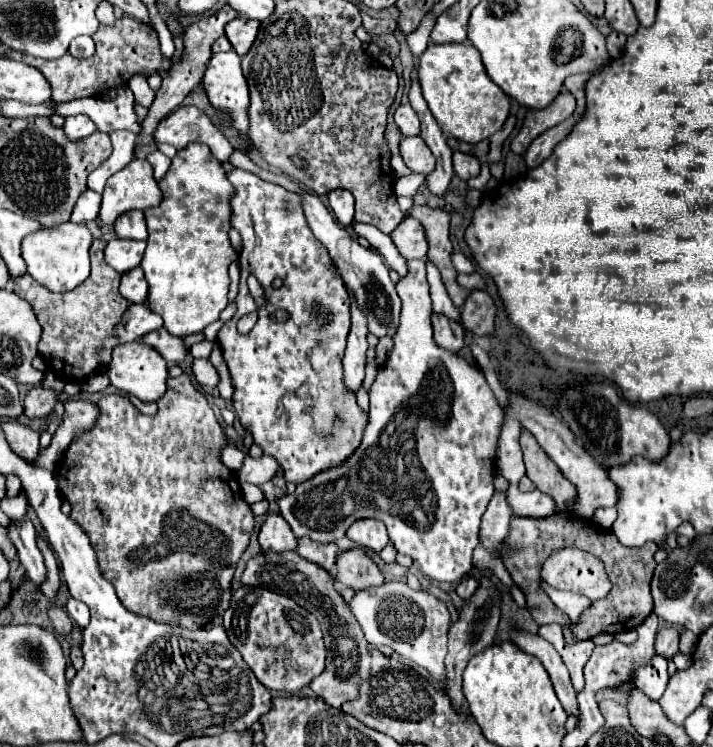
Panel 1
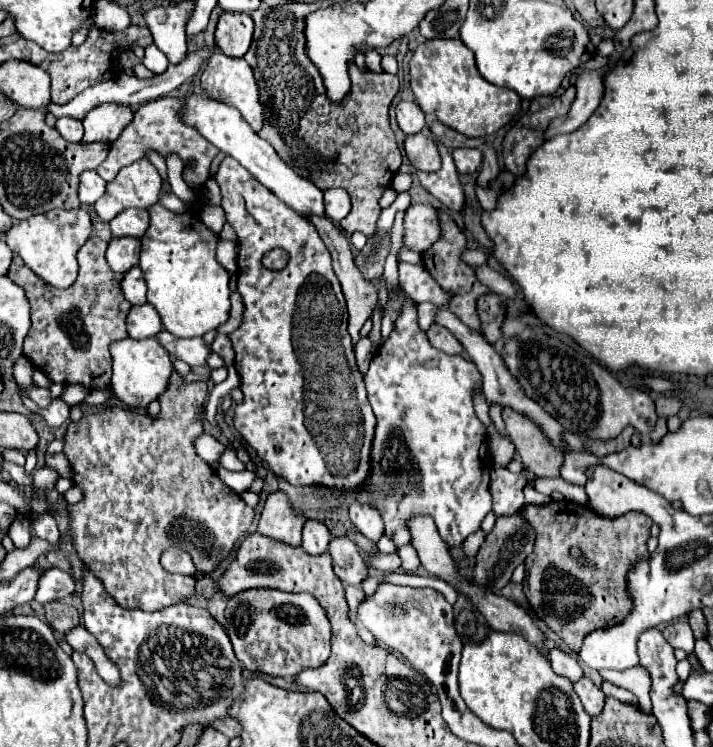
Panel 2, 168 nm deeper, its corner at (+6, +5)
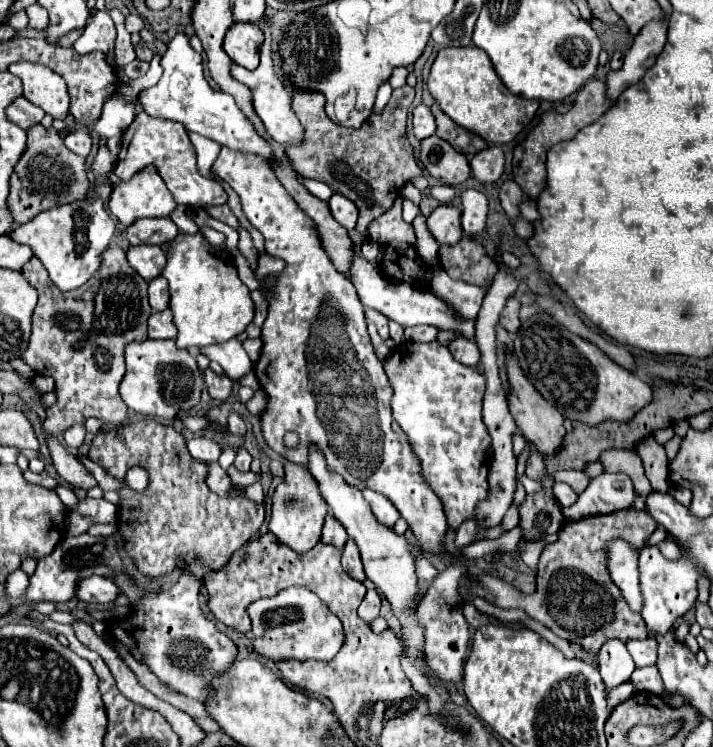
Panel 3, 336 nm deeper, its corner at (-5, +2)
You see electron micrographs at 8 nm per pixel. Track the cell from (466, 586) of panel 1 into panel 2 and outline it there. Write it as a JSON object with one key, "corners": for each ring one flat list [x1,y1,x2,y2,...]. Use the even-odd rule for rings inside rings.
{"corners":[[479,530,477,534,473,534,473,536,469,536,465,542,463,542,463,552,465,552,465,556,467,558,473,558,475,554,477,554,477,550,479,550,479,546,481,546,481,542,485,540,485,534]]}

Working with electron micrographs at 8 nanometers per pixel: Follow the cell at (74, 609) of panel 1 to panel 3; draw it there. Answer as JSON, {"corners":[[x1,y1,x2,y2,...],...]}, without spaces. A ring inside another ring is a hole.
{"corners":[[88,577,88,579,82,579,78,583,76,595,78,595,78,599,82,599,86,603,104,605,104,603,112,603,120,595,120,589,118,589,118,585,112,579]]}

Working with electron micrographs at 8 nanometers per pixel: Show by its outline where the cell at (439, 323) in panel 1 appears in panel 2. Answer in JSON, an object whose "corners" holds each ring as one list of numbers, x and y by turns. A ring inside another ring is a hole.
{"corners":[[435,322,427,330,427,338,437,350,443,350,447,354,461,354,463,352,463,346,459,344,459,340,445,326,439,326]]}

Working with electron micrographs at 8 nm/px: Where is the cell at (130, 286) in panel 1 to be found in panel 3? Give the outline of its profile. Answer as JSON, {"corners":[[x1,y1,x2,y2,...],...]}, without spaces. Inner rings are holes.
{"corners":[[164,277,152,279,150,287,148,287,148,295,150,295,150,307,154,311,164,311,168,307,168,281]]}

